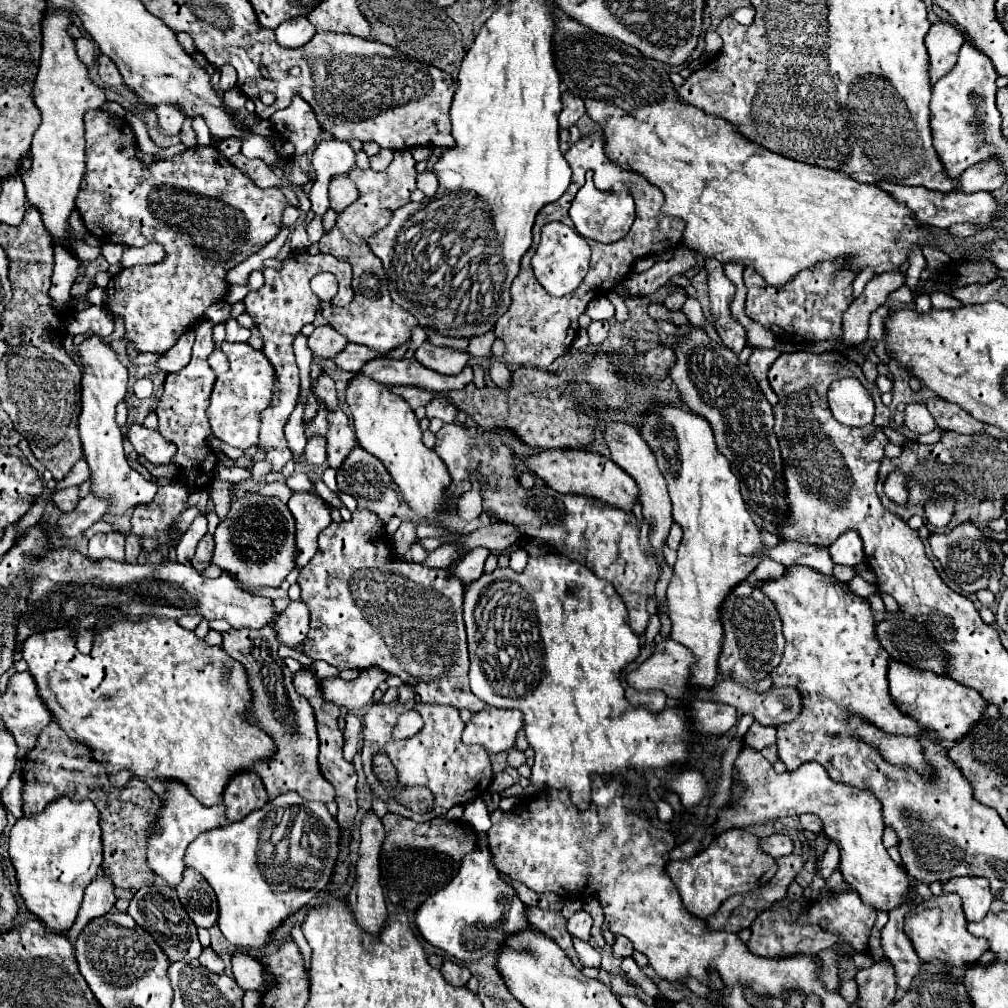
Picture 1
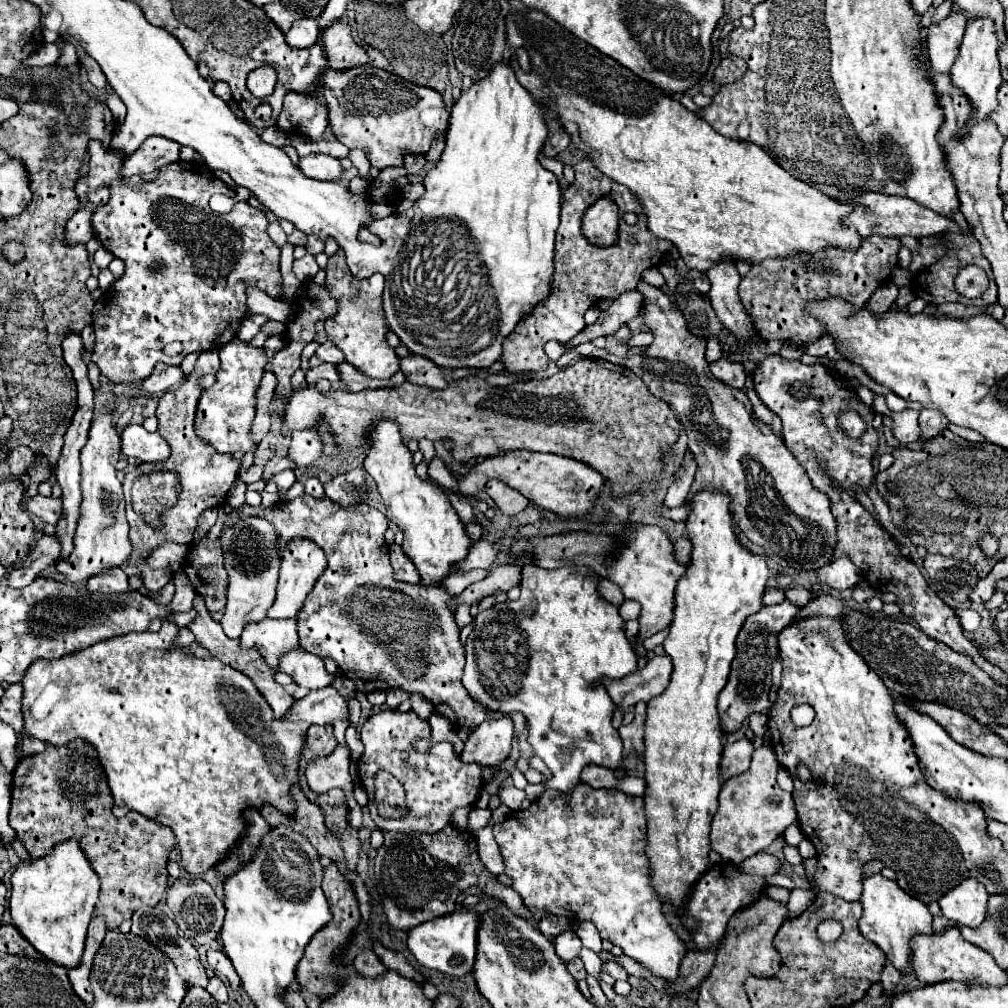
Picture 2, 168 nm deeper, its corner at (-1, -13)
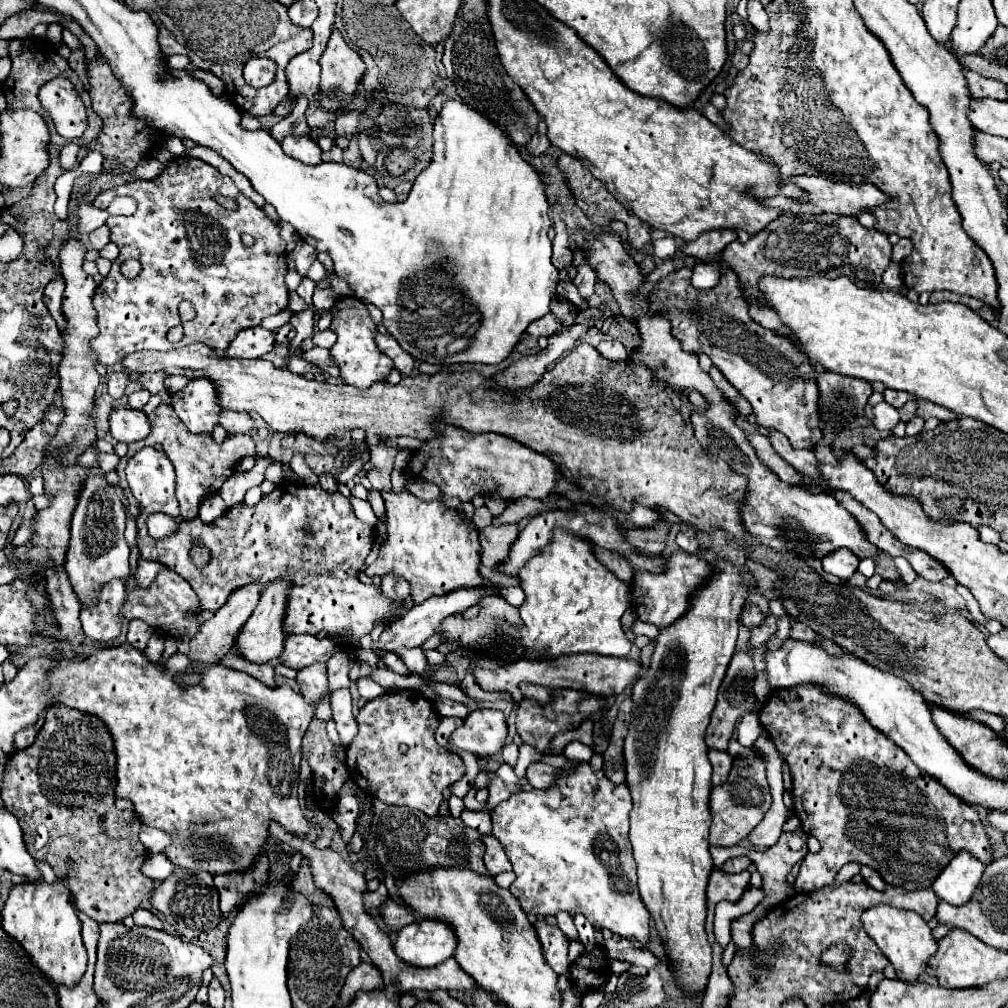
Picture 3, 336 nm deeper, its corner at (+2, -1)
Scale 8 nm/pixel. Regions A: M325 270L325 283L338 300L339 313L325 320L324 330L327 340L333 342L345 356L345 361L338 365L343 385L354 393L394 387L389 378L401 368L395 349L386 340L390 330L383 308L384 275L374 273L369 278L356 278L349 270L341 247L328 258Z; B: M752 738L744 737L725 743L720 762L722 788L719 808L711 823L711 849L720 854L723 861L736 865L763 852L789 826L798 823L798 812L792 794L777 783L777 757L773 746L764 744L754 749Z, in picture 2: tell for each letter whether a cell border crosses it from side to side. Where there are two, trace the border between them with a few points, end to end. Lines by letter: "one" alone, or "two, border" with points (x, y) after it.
A: two, border (345, 361), (348, 361), (371, 377), (388, 379)
B: two, border (755, 750), (752, 753), (748, 769), (735, 776), (731, 775), (722, 781)

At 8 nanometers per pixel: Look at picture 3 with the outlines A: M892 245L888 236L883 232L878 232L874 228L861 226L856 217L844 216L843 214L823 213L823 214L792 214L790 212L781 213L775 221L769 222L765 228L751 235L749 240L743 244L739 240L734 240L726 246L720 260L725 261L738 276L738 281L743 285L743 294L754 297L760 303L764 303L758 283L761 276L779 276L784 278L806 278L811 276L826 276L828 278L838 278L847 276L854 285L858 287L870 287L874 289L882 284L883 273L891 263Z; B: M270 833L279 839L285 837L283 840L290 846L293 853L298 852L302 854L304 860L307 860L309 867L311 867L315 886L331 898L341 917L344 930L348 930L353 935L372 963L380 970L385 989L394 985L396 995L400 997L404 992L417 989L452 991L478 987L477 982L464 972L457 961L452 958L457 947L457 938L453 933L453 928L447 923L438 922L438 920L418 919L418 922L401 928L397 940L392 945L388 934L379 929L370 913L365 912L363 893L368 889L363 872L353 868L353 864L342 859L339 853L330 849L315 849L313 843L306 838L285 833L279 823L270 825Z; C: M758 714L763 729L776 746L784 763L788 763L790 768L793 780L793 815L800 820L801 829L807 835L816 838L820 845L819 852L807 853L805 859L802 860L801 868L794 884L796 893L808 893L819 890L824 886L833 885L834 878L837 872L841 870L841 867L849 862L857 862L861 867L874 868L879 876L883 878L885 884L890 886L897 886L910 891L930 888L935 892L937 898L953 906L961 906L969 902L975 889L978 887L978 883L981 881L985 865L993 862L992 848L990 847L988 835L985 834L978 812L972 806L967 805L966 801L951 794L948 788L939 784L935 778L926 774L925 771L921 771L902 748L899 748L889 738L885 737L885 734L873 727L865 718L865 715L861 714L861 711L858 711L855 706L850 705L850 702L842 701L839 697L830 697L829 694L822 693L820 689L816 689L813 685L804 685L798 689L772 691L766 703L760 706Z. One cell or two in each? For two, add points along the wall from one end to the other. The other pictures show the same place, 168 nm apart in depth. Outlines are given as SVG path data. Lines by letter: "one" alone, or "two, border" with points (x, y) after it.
A: one
B: two, border (393, 945), (392, 950), (399, 958), (417, 967), (431, 967), (447, 957), (451, 957)
C: two, border (984, 865), (972, 853), (961, 849), (944, 866), (932, 882), (931, 888)

